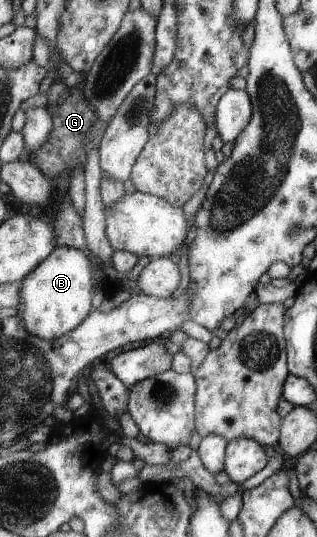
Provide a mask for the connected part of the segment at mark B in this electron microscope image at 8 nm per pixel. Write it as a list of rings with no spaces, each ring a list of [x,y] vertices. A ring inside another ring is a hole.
[[[57,247],[53,254],[21,281],[18,317],[29,334],[55,340],[75,330],[91,315],[94,311],[94,291],[94,265],[91,264],[91,258],[83,250]]]

